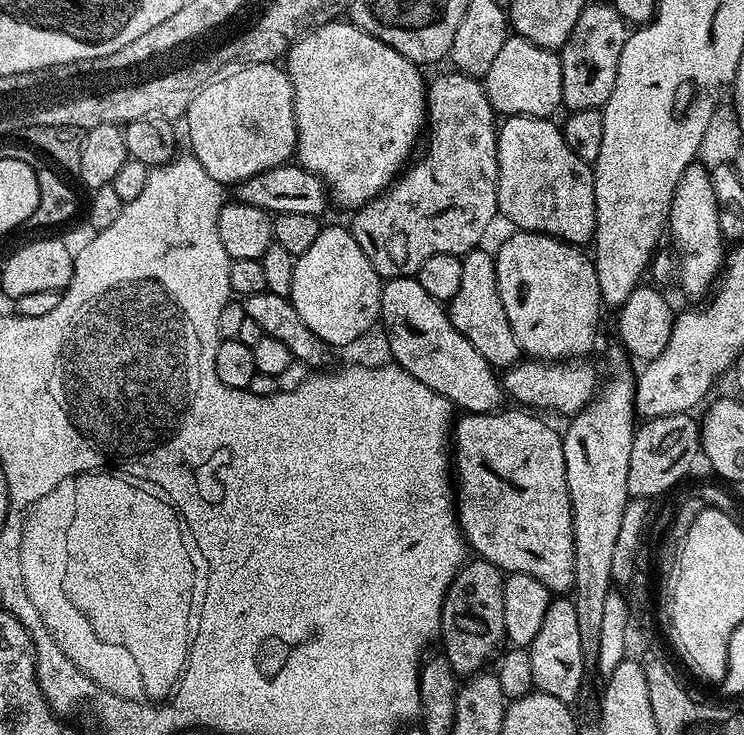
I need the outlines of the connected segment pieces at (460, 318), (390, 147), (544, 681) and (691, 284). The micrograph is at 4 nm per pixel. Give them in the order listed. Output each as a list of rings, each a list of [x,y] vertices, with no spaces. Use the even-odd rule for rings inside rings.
[[[483,247],[474,248],[463,257],[462,283],[458,285],[458,294],[447,301],[446,309],[455,330],[482,354],[496,370],[507,370],[521,359],[520,343],[510,330],[510,318],[506,318],[506,309],[502,307],[502,294],[498,294],[496,262],[491,251],[484,252]]]
[[[333,22],[318,26],[293,42],[286,57],[286,71],[292,83],[296,115],[295,159],[301,168],[323,180],[333,205],[355,210],[369,204],[384,191],[384,176],[400,175],[425,131],[426,80],[420,77],[421,69],[355,24]]]
[[[556,598],[542,618],[542,630],[528,648],[530,666],[534,666],[534,685],[539,691],[558,698],[563,704],[575,705],[580,687],[586,679],[586,661],[582,656],[582,637],[578,635],[578,617],[574,614],[571,599]]]
[[[700,162],[688,167],[678,182],[668,215],[667,231],[670,236],[672,232],[672,244],[680,255],[680,288],[692,302],[703,301],[709,295],[723,269],[726,255],[726,241],[718,218],[718,202],[714,198],[714,186],[708,174],[709,169],[703,168]]]

